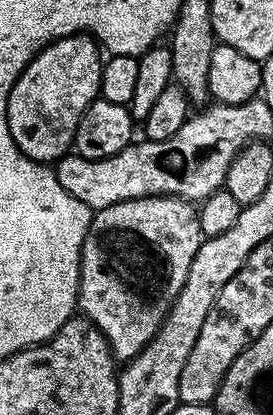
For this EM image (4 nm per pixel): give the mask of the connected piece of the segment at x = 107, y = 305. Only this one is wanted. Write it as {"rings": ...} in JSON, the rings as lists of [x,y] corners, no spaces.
{"rings":[[[149,195],[148,197],[140,197],[139,199],[120,201],[116,205],[99,207],[91,214],[90,228],[84,237],[82,256],[80,257],[77,310],[85,318],[89,319],[90,322],[94,323],[96,329],[100,329],[100,333],[108,341],[110,351],[114,355],[115,360],[129,361],[136,358],[144,347],[156,337],[156,333],[160,329],[162,322],[168,317],[169,311],[172,309],[172,305],[180,293],[180,289],[184,287],[184,277],[188,277],[188,269],[192,265],[192,257],[196,257],[196,249],[200,249],[203,238],[204,236],[200,229],[198,207],[191,200],[181,199],[175,195]]]}

